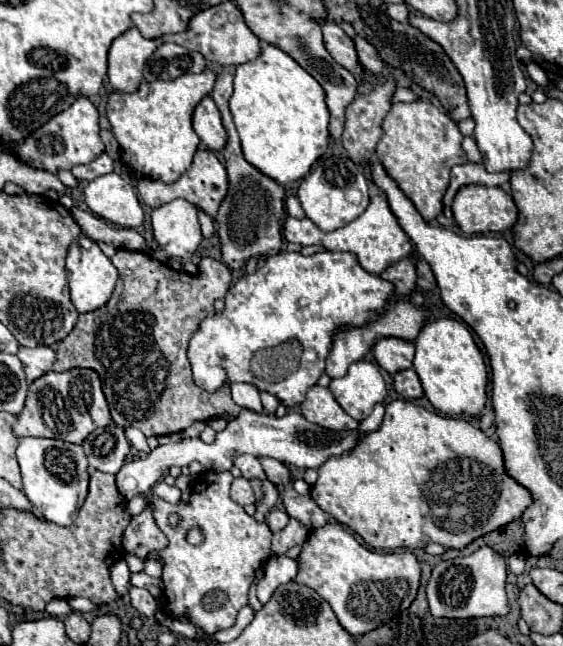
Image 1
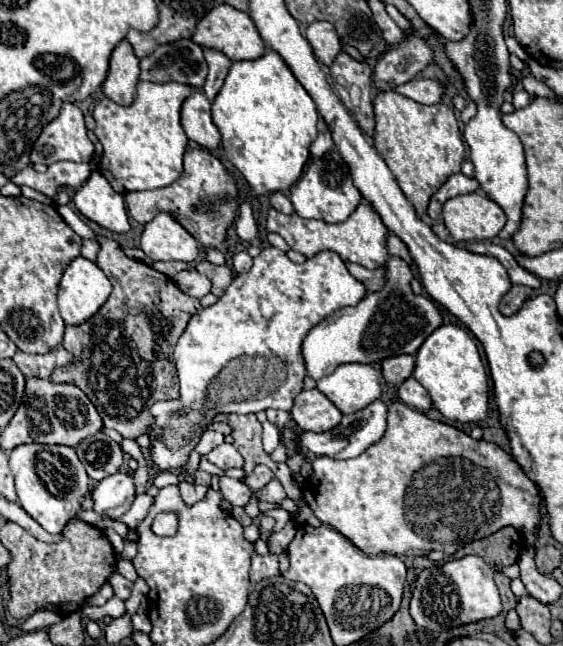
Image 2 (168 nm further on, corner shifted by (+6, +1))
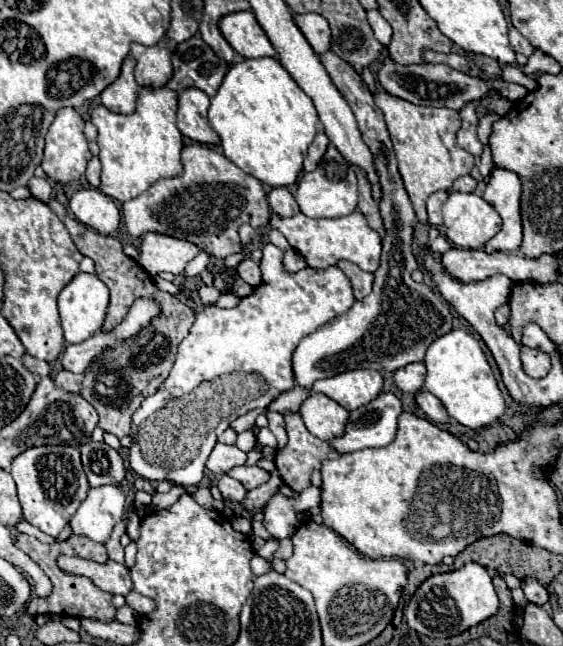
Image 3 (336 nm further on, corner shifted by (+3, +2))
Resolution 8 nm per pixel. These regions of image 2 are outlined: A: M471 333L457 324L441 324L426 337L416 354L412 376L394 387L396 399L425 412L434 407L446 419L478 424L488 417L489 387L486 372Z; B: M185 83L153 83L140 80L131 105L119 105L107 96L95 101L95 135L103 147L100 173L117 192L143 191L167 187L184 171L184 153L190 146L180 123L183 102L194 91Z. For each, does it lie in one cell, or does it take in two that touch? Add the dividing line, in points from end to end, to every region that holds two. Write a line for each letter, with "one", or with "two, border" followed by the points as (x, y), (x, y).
A: two, border (412, 375), (427, 393), (432, 406)
B: one

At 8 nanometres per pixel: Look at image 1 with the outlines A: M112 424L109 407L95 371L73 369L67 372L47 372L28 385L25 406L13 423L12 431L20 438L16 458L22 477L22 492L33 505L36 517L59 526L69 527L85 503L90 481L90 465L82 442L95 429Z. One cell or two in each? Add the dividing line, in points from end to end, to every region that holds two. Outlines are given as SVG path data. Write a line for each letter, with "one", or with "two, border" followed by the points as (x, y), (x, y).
A: two, border (20, 439), (25, 436), (55, 437), (81, 445)

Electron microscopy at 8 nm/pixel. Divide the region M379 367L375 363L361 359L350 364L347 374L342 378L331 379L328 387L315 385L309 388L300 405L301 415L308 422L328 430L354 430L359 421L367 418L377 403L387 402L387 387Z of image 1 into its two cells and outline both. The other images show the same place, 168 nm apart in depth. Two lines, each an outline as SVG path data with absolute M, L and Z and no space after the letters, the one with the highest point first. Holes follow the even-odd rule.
M361 359L350 364L342 378L331 379L328 385L339 406L354 418L363 420L377 403L387 402L387 387L379 367Z
M315 385L309 388L303 403L300 405L300 414L308 422L328 430L354 430L359 426L359 420L351 418L339 406L328 387Z

